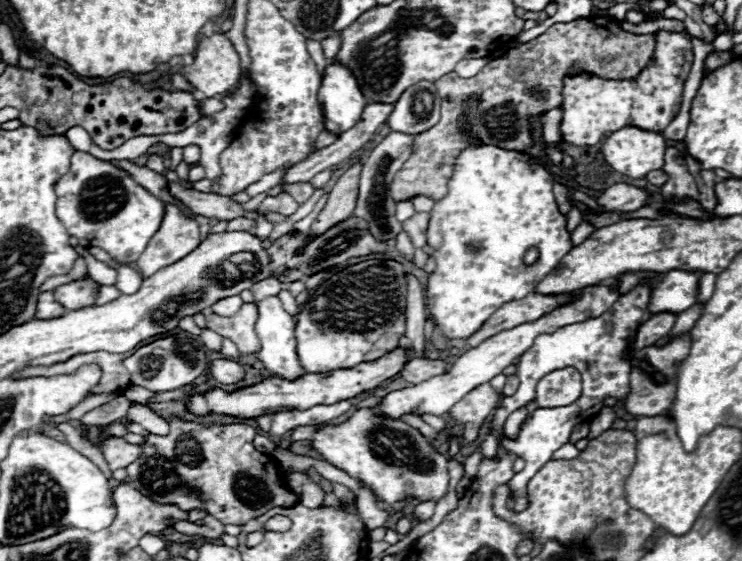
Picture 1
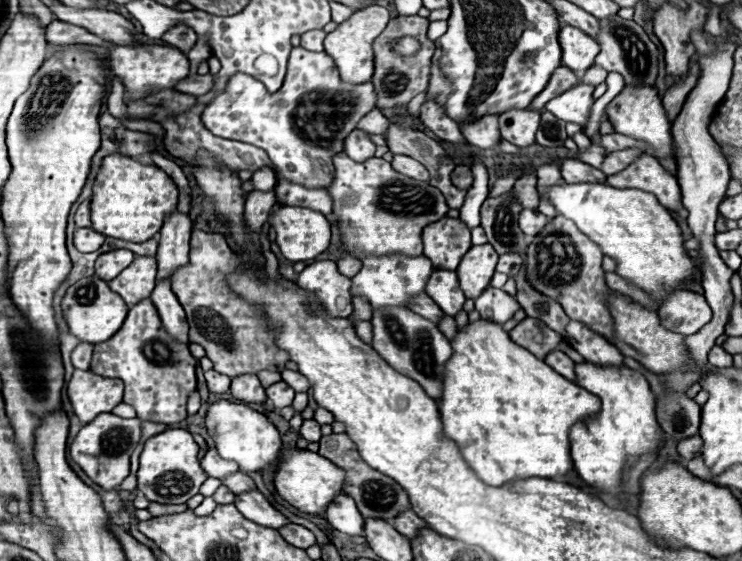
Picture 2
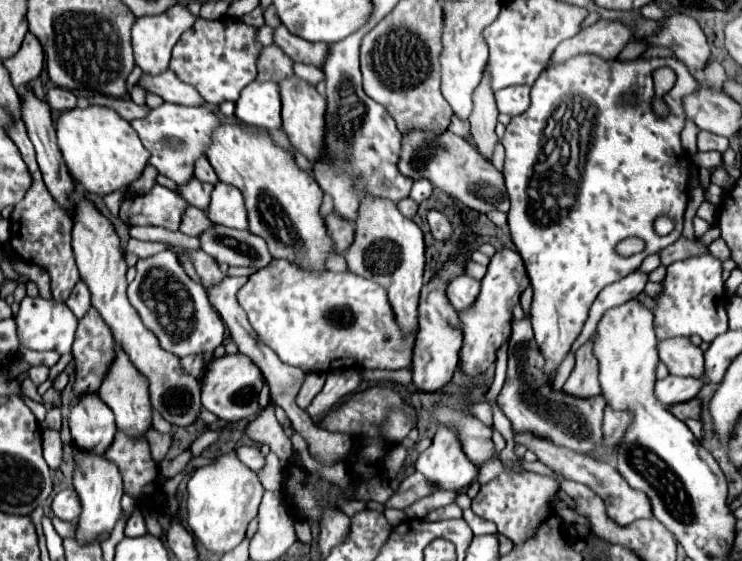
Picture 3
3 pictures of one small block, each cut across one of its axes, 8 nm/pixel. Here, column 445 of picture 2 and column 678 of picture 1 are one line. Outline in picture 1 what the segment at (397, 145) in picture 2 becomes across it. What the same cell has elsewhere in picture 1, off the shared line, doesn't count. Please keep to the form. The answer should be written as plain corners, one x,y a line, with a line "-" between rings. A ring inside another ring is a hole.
674,146
666,148
666,158
664,158
664,168
668,174
666,184
662,186
662,196
670,198
670,196
690,196
694,200
698,200
698,188
694,184
692,174
688,172
686,160
682,158
680,150

